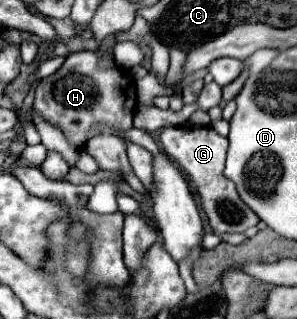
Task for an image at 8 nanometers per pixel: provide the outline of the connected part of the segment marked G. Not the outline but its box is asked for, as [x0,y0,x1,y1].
[160,128,258,234]

